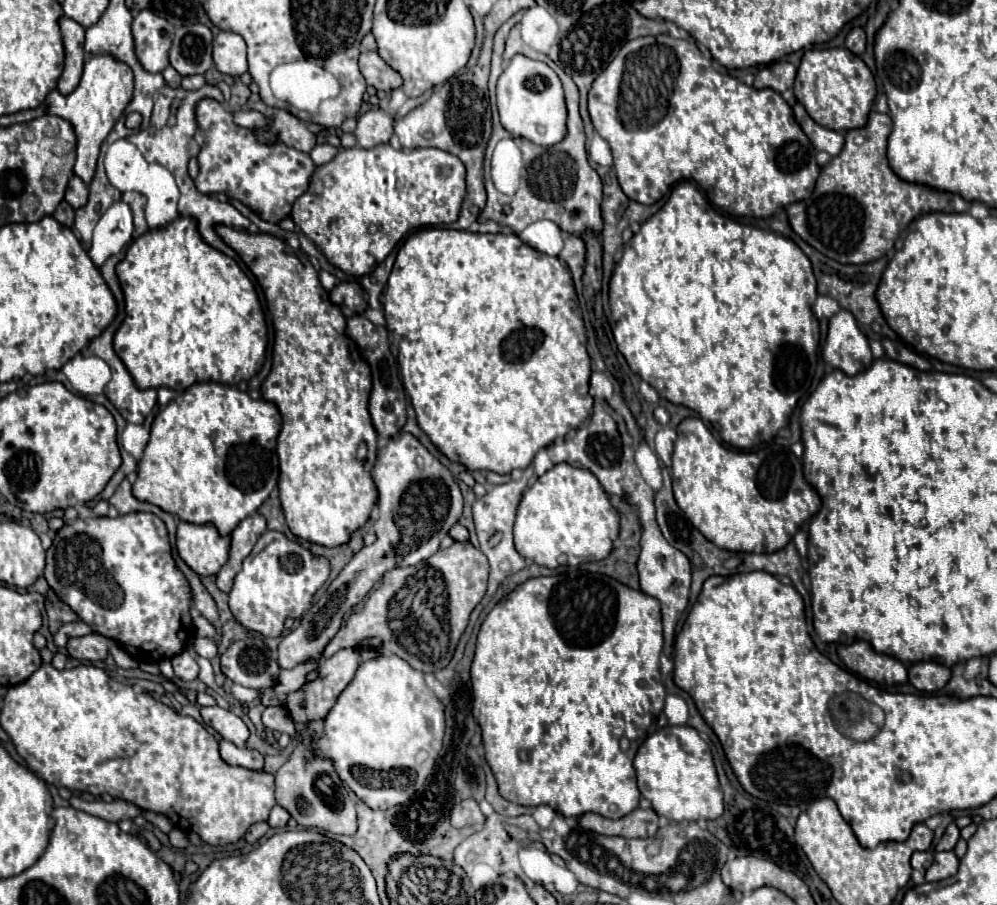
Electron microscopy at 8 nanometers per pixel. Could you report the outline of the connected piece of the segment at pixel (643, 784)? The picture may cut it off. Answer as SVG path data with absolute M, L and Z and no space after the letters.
M690 725L664 727L650 735L634 757L638 789L652 803L652 809L668 821L698 821L718 819L724 811L722 789L714 769L714 759L708 743Z

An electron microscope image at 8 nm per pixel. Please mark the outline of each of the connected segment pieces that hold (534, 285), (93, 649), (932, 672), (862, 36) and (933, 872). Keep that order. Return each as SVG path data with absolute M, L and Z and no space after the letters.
M428 227L420 233L414 233L400 247L392 273L386 285L384 297L384 317L386 327L398 345L398 363L402 373L404 389L412 401L412 407L418 417L420 429L430 437L432 445L444 453L450 461L462 463L468 471L494 471L494 473L512 473L514 469L526 469L532 457L554 439L564 437L568 431L578 429L580 423L592 411L592 397L588 395L588 379L590 379L590 357L586 351L586 333L580 307L576 303L576 289L572 283L572 275L568 267L558 259L544 255L520 241L518 235L496 233L482 235L470 231L454 231L454 229L436 229Z
M92 633L86 637L70 639L66 649L68 649L70 657L74 657L78 661L102 661L108 655L108 645L110 645L110 641L106 637Z
M926 661L926 663L914 663L914 665L910 665L908 677L910 677L910 683L918 691L934 693L934 691L942 689L948 683L948 679L952 677L952 673L950 673L948 667L944 667L940 663Z
M852 29L846 37L846 47L854 53L854 55L862 55L866 49L866 33L864 29Z
M954 851L934 853L934 863L926 871L926 881L940 881L958 873L958 857Z

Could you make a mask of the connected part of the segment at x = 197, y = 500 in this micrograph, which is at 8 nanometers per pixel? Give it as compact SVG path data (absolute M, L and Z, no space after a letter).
M194 383L174 401L170 401L154 419L144 457L138 463L138 479L132 493L138 501L158 505L166 513L178 515L194 525L214 525L220 535L228 537L232 529L270 497L278 485L276 439L282 429L282 417L274 403L250 399L234 387L220 383Z

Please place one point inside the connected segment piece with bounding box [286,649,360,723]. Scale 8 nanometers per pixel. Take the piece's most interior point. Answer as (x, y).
(311, 702)

